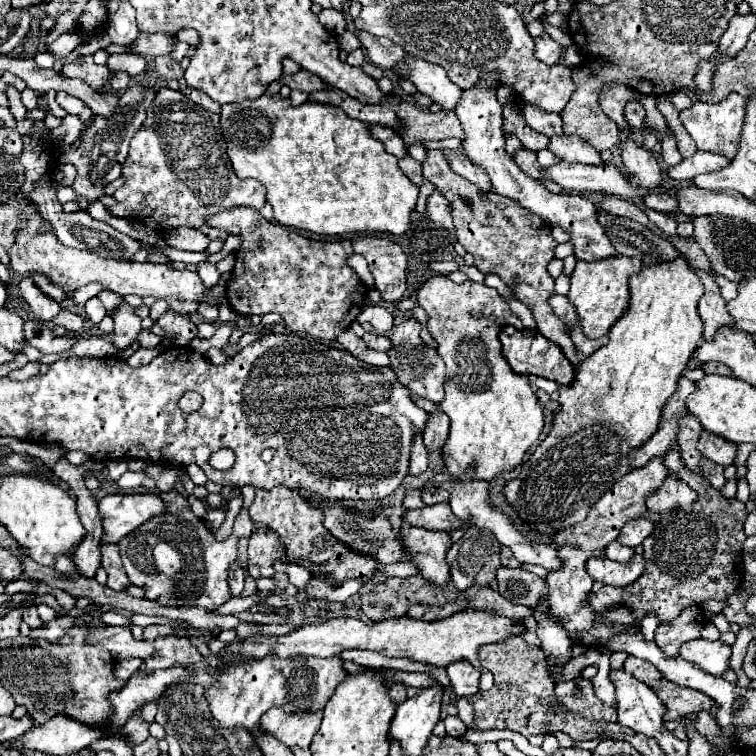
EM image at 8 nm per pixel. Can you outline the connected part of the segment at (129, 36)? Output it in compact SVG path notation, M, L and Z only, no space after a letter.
M121 1L119 9L113 15L109 15L107 33L111 37L111 43L115 45L131 45L139 37L135 13L127 1Z

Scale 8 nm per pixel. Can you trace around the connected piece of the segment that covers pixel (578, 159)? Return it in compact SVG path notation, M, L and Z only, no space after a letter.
M559 135L551 137L549 151L553 151L557 157L561 157L567 163L583 163L583 165L603 165L603 159L597 149L593 149L587 141L581 141L577 137Z

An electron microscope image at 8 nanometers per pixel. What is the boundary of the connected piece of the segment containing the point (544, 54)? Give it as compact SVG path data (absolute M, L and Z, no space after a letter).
M546 33L540 37L545 38L535 38L535 57L548 65L557 64L562 55L562 46L552 38L546 38L550 37Z

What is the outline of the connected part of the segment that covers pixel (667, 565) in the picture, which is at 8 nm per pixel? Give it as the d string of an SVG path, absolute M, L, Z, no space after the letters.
M673 445L665 455L665 467L675 471L681 479L693 479L693 489L697 493L697 501L689 509L677 509L677 513L661 513L655 523L655 533L651 533L643 541L643 557L647 569L641 579L625 589L617 587L601 587L599 593L589 597L589 605L595 613L595 627L577 637L571 637L575 643L583 647L601 647L605 639L611 639L621 631L617 623L605 623L607 607L625 605L635 615L635 625L653 613L661 623L673 621L683 607L699 605L703 599L729 599L741 585L743 577L743 523L747 519L745 503L737 499L725 499L721 491L713 489L703 475L689 473L689 469L681 463L681 451Z

